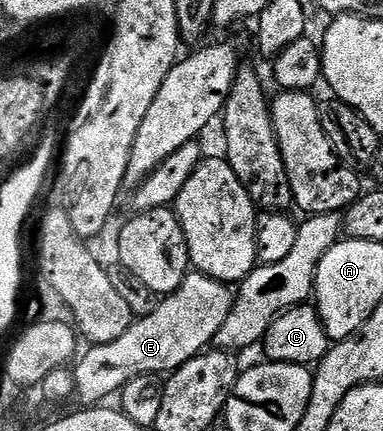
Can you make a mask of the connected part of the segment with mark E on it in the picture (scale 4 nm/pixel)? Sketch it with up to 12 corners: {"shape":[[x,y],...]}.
{"shape":[[191,271],[72,368],[77,403],[169,374],[213,345],[234,296]]}

